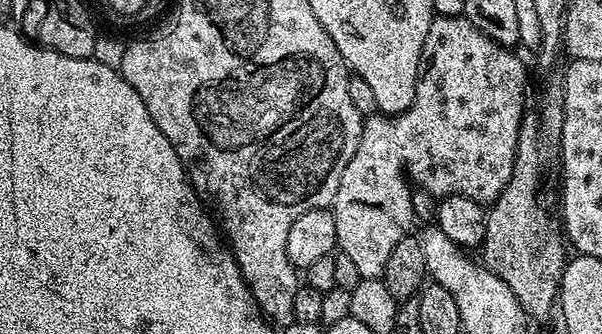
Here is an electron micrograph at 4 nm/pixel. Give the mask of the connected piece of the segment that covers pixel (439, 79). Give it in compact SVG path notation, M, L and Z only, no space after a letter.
M435 16L434 22L428 27L428 39L424 39L422 48L422 64L418 70L418 82L416 83L416 95L412 103L405 111L397 115L370 115L365 118L362 134L360 135L354 153L350 154L348 167L344 167L344 175L340 175L340 187L334 196L332 212L336 219L336 235L338 236L337 248L356 266L363 279L381 278L384 267L388 263L388 255L392 255L392 247L400 243L400 239L411 232L410 224L415 224L412 203L410 202L411 190L406 190L406 169L410 177L415 181L419 190L426 190L435 198L451 197L452 195L464 195L473 201L493 203L504 191L508 179L512 179L512 167L516 159L516 147L520 135L520 123L527 112L526 106L526 65L514 54L513 48L501 45L484 35L472 24L467 17L439 17Z

